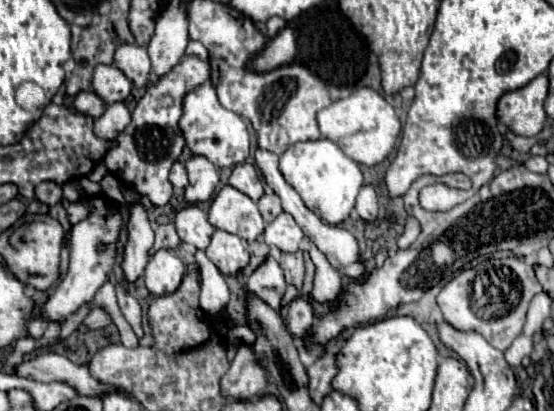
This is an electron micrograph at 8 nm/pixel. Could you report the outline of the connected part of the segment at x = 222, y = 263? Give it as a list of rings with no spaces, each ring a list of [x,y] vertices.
[[[214,230],[210,246],[206,248],[206,256],[218,266],[222,274],[236,274],[250,260],[244,240],[224,230]]]

